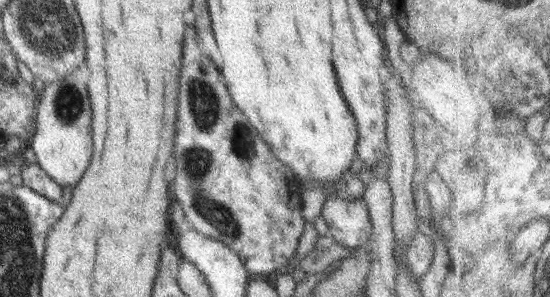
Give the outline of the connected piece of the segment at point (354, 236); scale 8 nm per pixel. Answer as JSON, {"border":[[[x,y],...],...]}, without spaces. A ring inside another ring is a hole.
{"border":[[[339,194],[323,204],[320,217],[328,224],[328,234],[339,244],[352,250],[369,241],[373,225],[363,198]]]}

